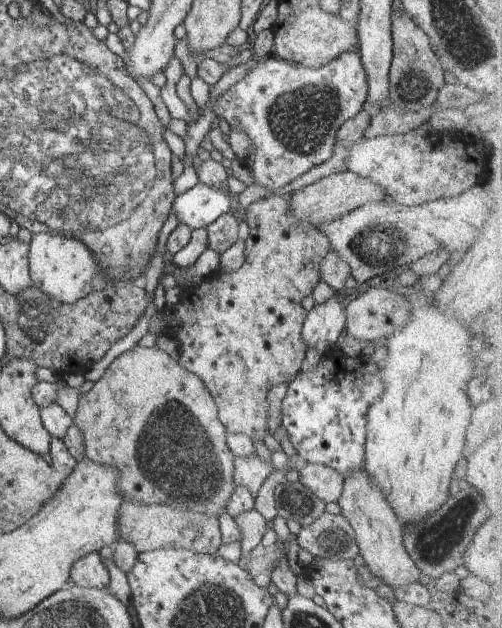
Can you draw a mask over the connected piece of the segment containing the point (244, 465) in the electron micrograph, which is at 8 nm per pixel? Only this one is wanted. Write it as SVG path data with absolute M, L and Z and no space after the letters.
M256 452L248 458L234 458L233 465L233 482L235 486L247 486L254 498L256 498L260 486L264 484L269 474L273 472L273 463L263 462L256 455Z

